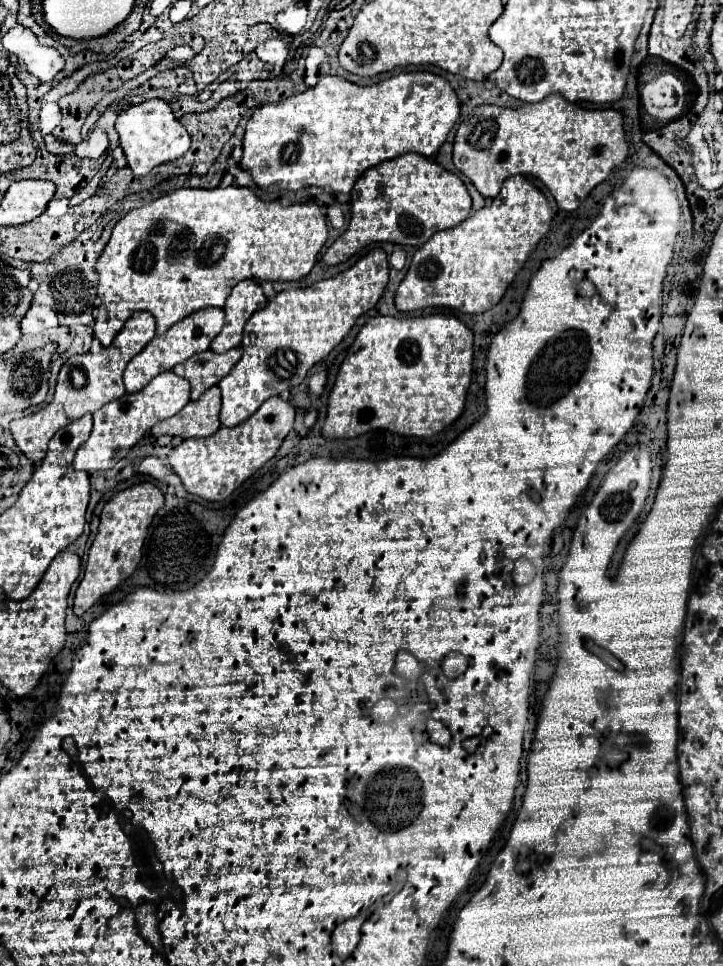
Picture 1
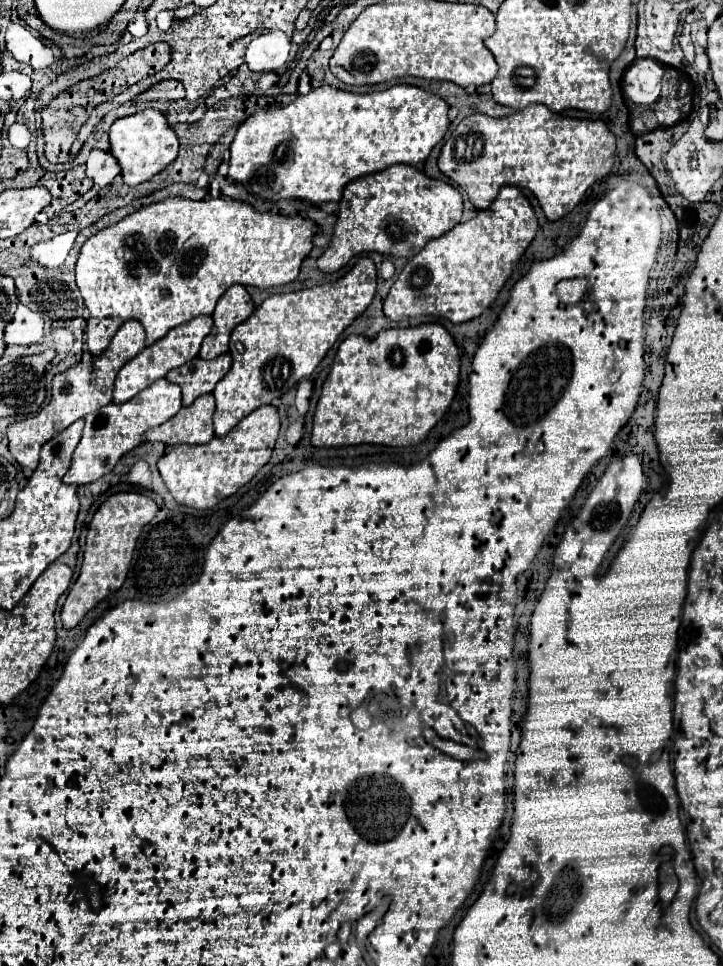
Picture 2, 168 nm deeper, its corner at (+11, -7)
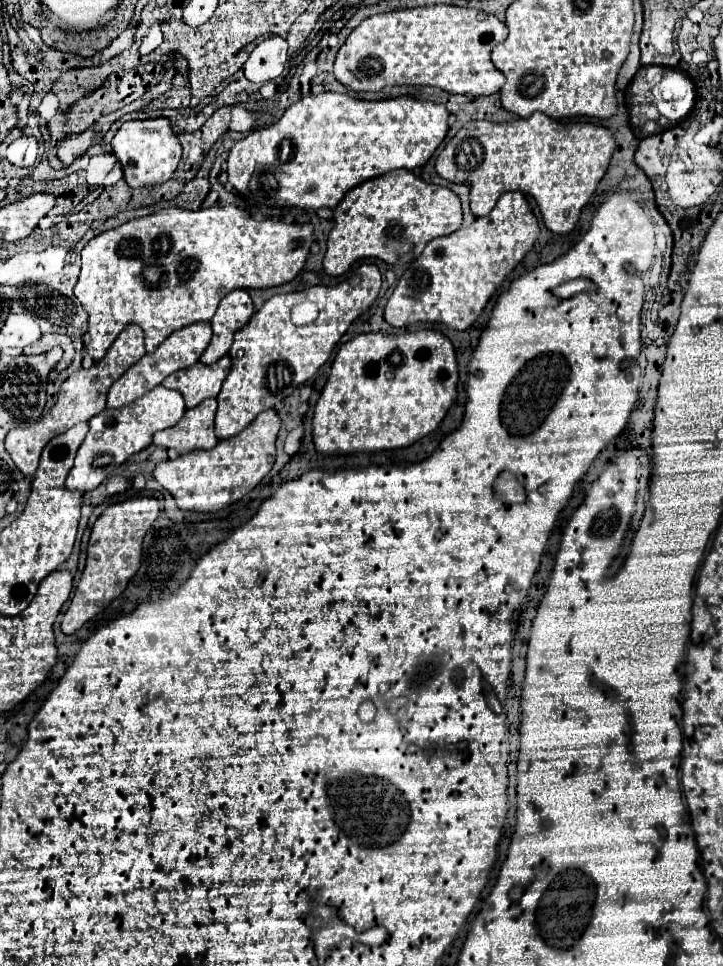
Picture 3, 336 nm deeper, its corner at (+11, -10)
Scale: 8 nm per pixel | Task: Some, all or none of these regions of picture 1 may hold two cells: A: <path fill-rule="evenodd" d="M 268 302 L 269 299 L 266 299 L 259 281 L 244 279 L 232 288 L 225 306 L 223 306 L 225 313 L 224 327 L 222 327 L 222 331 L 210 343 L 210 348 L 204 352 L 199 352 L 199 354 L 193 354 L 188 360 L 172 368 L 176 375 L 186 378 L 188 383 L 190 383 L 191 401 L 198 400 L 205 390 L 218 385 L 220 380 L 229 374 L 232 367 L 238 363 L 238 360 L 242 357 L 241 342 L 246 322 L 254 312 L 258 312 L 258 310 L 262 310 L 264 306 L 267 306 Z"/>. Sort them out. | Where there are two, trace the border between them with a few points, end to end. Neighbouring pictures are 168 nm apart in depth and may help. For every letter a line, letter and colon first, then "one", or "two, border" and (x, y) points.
A: two, border (240, 347), (231, 347), (221, 353), (208, 349)

